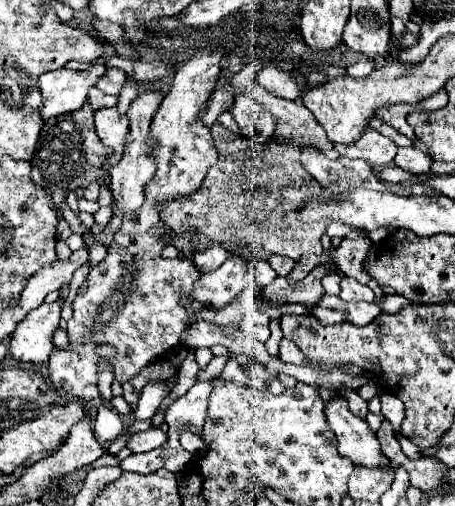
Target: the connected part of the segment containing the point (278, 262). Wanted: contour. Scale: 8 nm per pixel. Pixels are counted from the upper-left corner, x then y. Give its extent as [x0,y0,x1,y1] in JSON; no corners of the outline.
[268,255,294,277]

